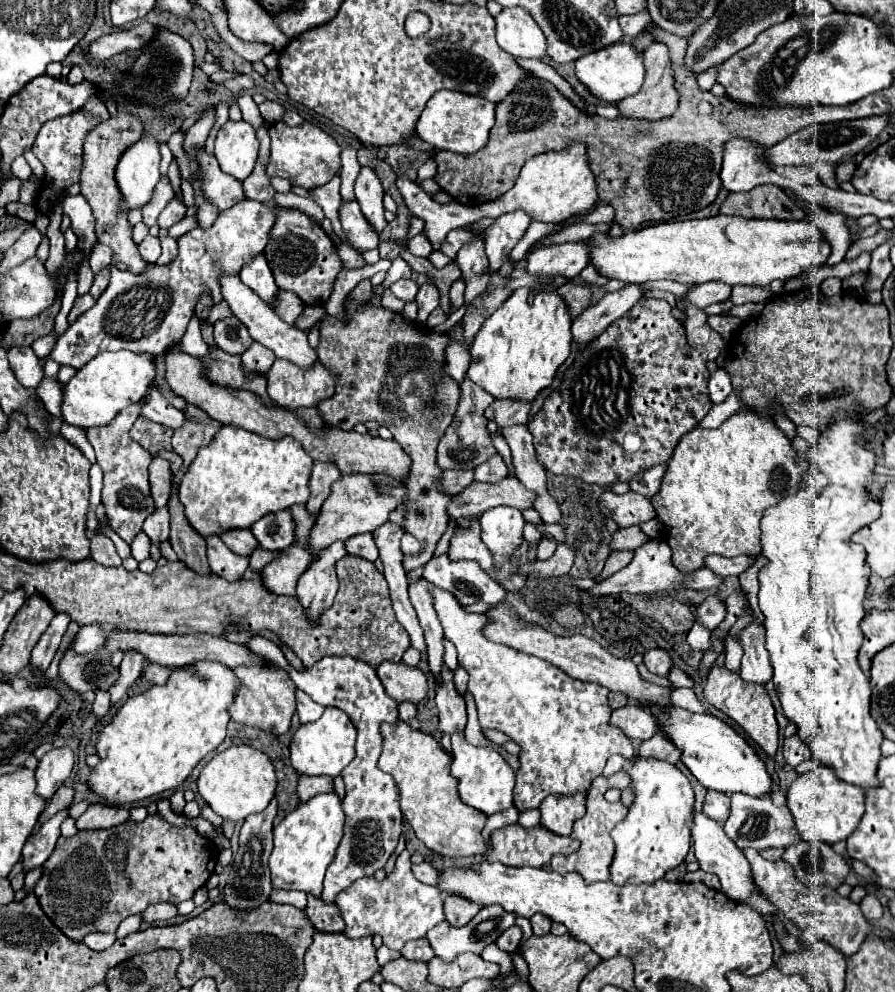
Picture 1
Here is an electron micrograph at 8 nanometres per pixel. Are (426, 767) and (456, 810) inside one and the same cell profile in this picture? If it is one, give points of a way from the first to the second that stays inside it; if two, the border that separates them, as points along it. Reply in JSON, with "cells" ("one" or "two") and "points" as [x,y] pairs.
{"cells":"one","points":[[424,803]]}

